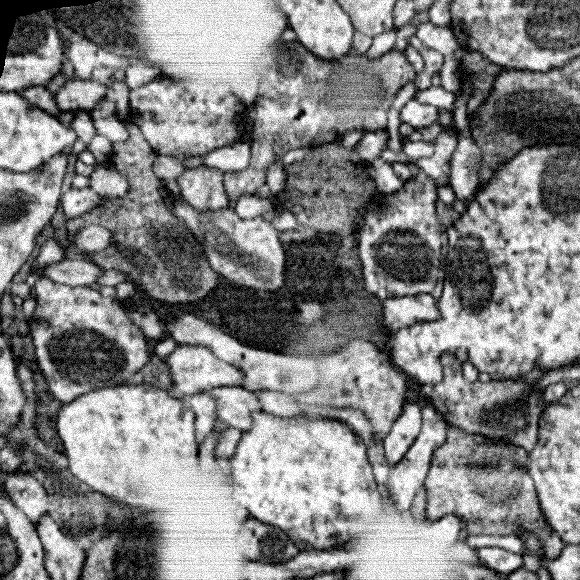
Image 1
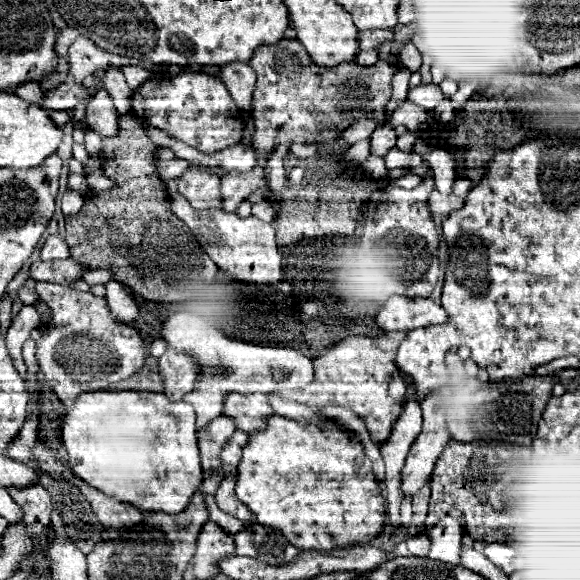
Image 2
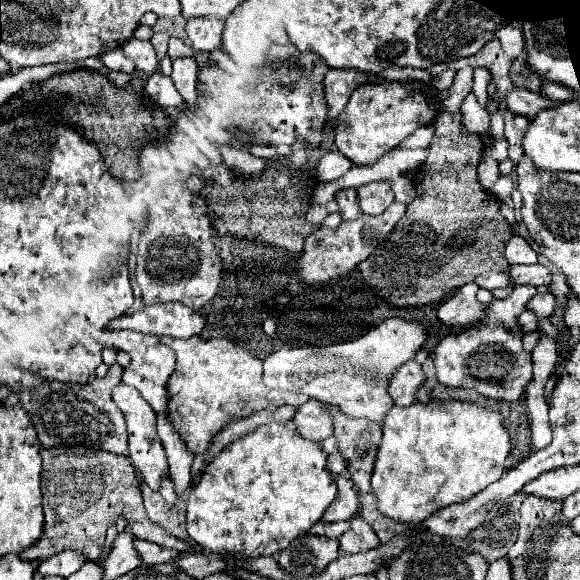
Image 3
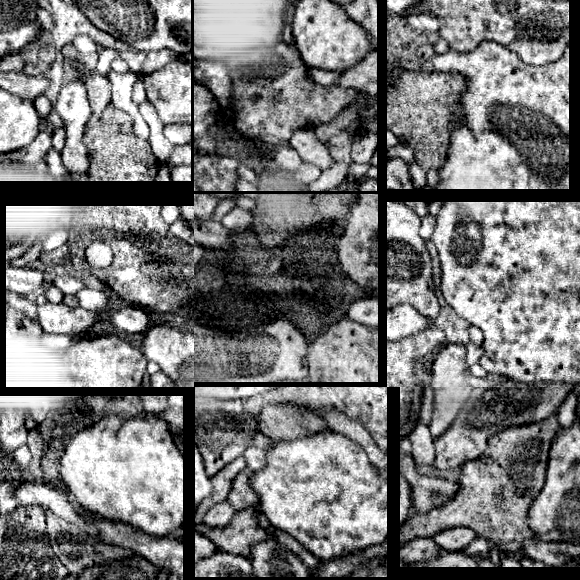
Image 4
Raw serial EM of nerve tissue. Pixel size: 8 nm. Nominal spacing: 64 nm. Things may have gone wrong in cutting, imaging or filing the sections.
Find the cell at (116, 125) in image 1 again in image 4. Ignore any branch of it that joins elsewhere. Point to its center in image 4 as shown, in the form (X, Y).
(99, 87)

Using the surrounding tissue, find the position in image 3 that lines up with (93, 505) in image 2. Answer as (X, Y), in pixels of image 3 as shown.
(481, 510)

